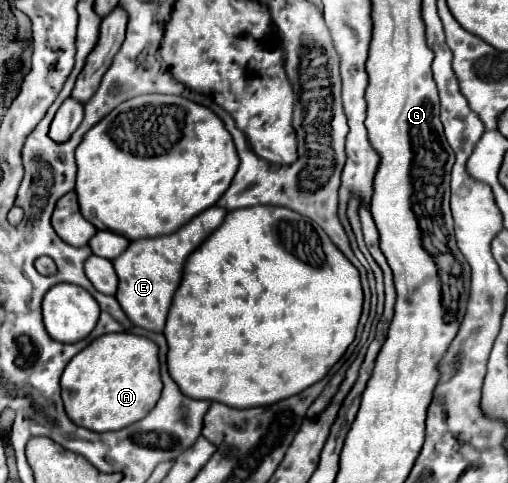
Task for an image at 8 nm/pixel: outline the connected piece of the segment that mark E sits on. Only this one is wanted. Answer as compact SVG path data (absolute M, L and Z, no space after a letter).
M212 206L172 234L132 240L130 246L112 262L118 274L116 300L120 302L122 310L136 326L152 330L152 332L164 330L172 296L178 288L178 282L182 280L186 258L206 240L206 236L210 236L222 224L224 216L226 216L226 210Z

